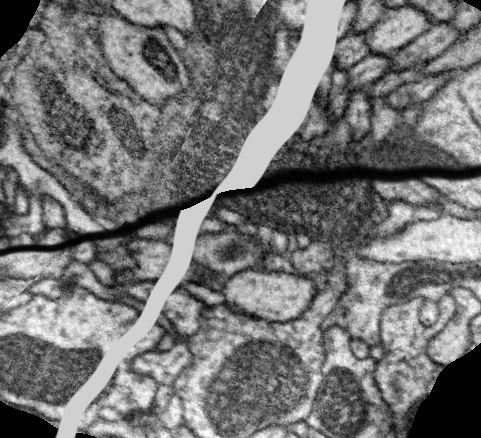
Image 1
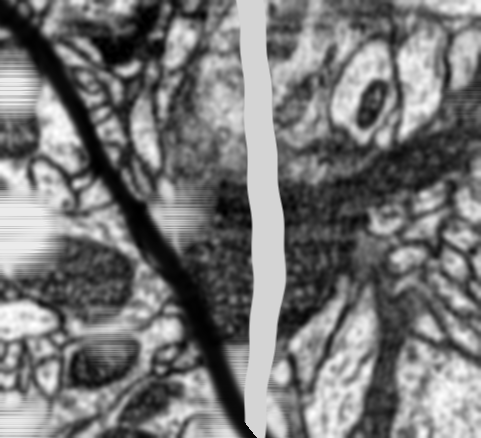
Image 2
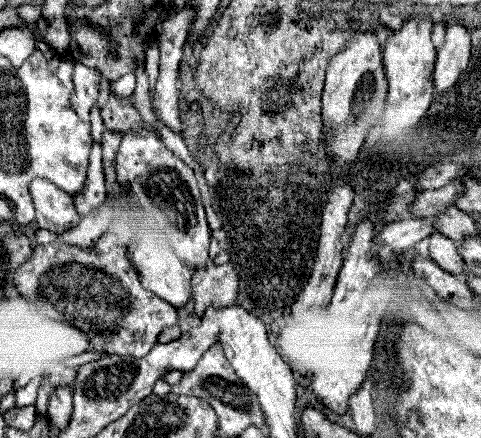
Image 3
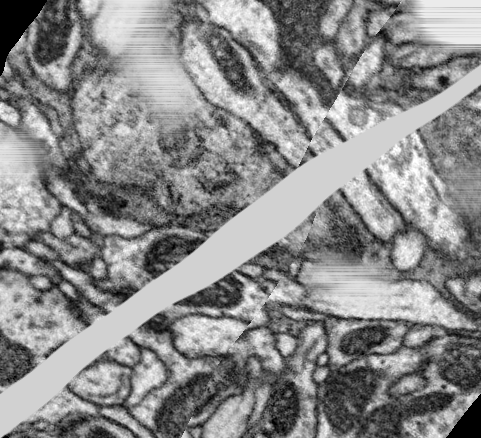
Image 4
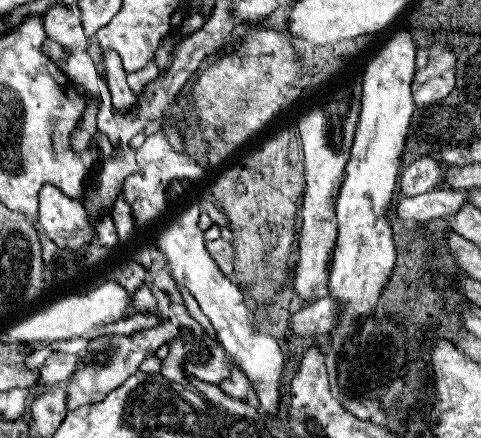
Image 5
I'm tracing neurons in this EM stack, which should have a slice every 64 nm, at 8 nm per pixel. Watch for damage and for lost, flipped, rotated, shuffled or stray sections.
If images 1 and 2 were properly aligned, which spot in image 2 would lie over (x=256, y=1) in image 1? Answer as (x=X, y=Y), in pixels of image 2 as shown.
(x=469, y=162)

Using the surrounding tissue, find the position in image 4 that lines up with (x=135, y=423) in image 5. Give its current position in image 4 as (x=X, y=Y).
(x=350, y=415)

